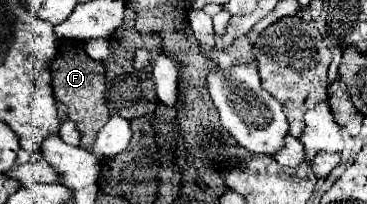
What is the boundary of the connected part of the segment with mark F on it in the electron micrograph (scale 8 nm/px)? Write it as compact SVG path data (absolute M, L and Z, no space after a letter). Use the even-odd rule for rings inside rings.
M70 40L60 42L58 54L54 61L50 63L50 73L52 73L52 87L54 87L54 97L56 101L64 103L68 107L68 117L76 123L82 139L80 147L88 149L94 147L94 139L98 135L98 129L108 123L110 111L104 99L106 91L106 75L104 75L104 65L88 57L84 51L83 45Z

